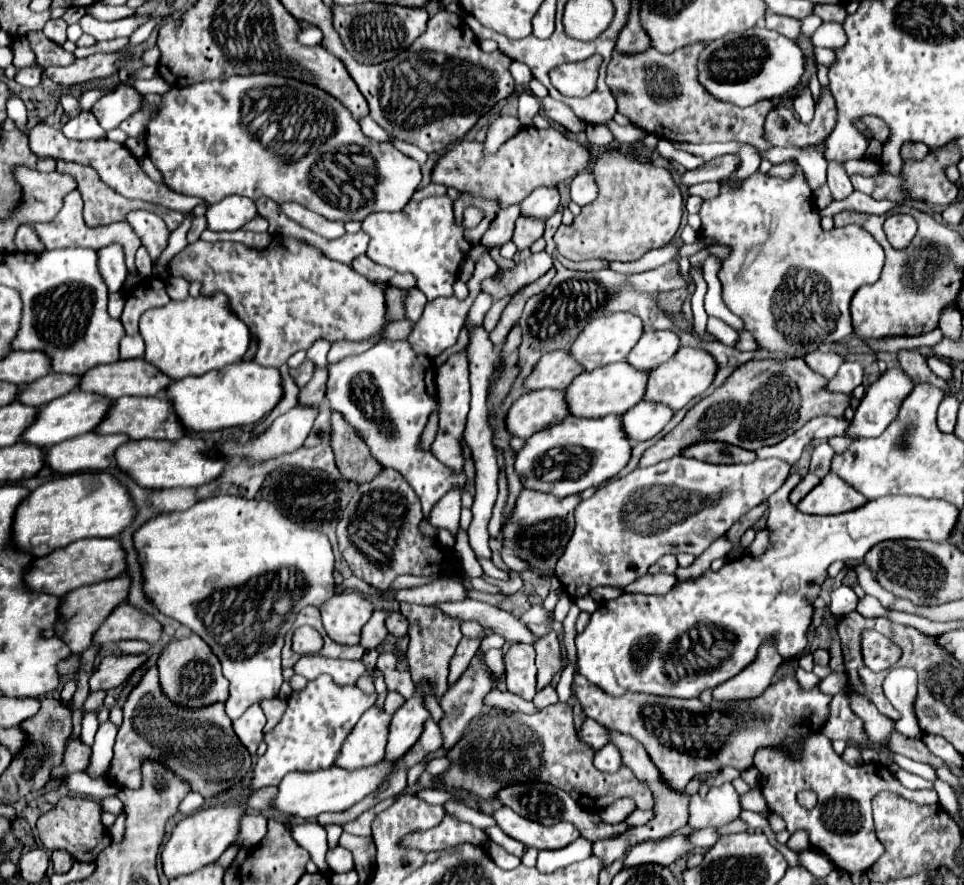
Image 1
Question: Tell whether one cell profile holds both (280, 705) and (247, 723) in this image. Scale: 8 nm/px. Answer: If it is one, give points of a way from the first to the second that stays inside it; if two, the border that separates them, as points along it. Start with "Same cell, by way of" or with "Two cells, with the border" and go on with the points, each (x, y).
Two cells, with the border (259, 703), (259, 705), (262, 707), (262, 710), (264, 711), (265, 717), (267, 718), (265, 732)

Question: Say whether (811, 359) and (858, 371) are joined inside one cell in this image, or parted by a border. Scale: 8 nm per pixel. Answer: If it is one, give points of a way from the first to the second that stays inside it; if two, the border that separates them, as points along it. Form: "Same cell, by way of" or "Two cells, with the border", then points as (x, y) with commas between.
Two cells, with the border (827, 381), (830, 381), (838, 373), (838, 370), (841, 368), (841, 365), (845, 362)

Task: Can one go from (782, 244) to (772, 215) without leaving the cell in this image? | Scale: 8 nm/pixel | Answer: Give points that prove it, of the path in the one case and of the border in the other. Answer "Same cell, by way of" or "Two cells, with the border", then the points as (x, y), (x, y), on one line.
Same cell, by way of (782, 227)

